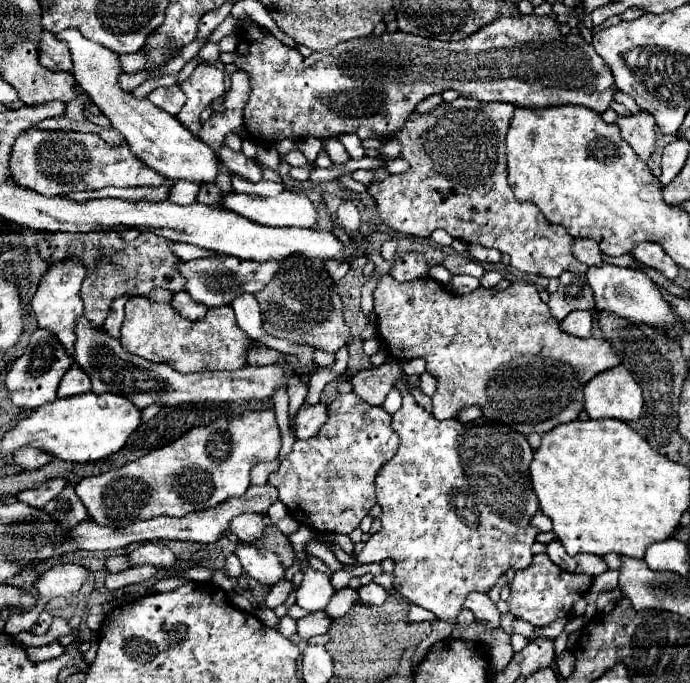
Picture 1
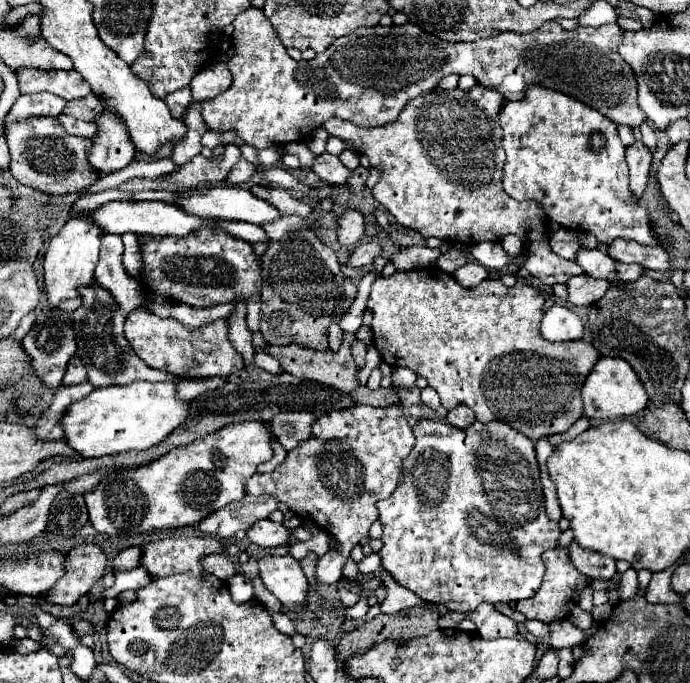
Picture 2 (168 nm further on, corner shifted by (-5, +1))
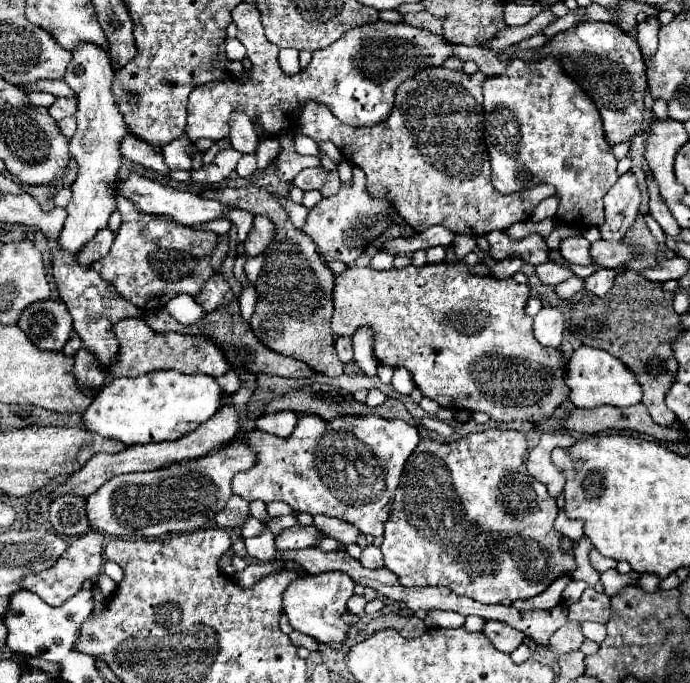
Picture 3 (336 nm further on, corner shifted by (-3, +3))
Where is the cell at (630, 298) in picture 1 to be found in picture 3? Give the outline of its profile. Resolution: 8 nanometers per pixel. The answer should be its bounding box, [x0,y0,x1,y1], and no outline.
[560,237,592,265]

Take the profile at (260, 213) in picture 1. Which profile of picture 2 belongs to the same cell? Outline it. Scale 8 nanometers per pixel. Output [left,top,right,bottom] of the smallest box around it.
[176,187,282,223]

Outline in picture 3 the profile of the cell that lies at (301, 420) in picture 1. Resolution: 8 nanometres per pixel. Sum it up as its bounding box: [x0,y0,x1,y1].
[256,411,298,437]

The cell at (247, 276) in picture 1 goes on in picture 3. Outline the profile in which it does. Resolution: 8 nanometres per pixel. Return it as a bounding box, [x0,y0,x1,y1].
[90,197,216,311]

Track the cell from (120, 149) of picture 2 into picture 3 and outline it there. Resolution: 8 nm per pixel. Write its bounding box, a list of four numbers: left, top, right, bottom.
[60,45,128,255]

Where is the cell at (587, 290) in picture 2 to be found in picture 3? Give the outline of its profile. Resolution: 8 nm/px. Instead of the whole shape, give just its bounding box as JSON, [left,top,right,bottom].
[584,265,626,297]

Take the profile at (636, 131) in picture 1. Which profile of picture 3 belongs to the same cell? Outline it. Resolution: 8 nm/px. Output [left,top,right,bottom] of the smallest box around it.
[598,173,640,241]

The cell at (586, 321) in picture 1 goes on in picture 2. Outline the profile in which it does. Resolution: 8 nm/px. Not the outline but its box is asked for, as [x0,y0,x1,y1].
[540,305,584,341]

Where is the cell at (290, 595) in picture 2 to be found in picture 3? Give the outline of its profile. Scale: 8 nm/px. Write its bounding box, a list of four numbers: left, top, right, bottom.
[284,571,354,649]

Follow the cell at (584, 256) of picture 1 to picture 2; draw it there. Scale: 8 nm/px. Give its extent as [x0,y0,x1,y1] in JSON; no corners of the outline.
[550,229,582,261]

